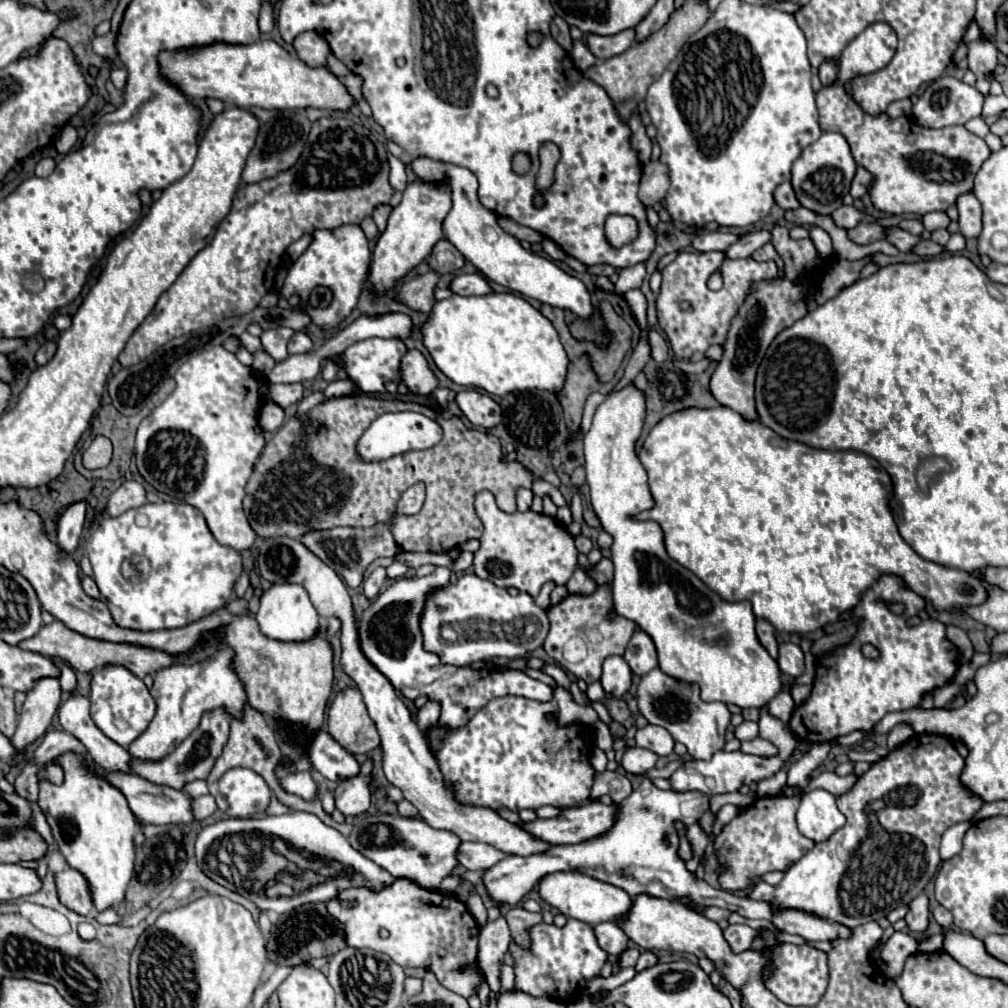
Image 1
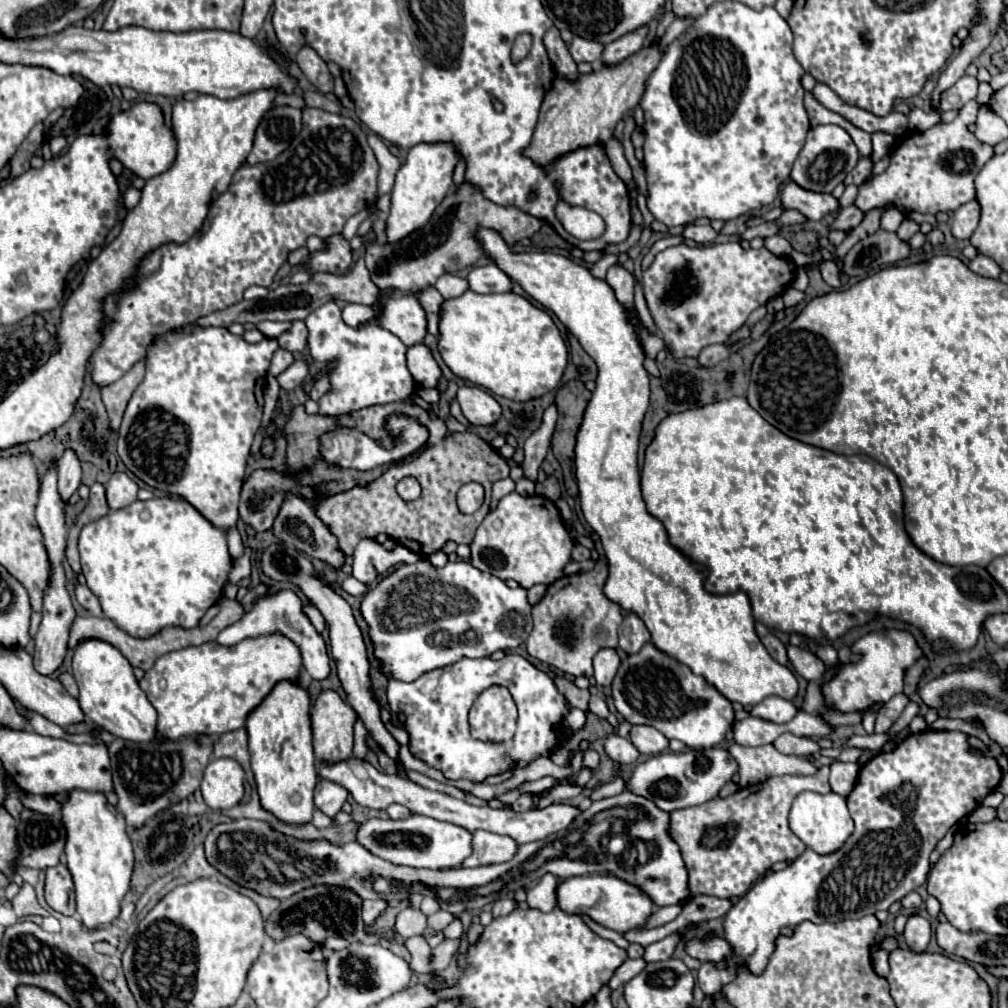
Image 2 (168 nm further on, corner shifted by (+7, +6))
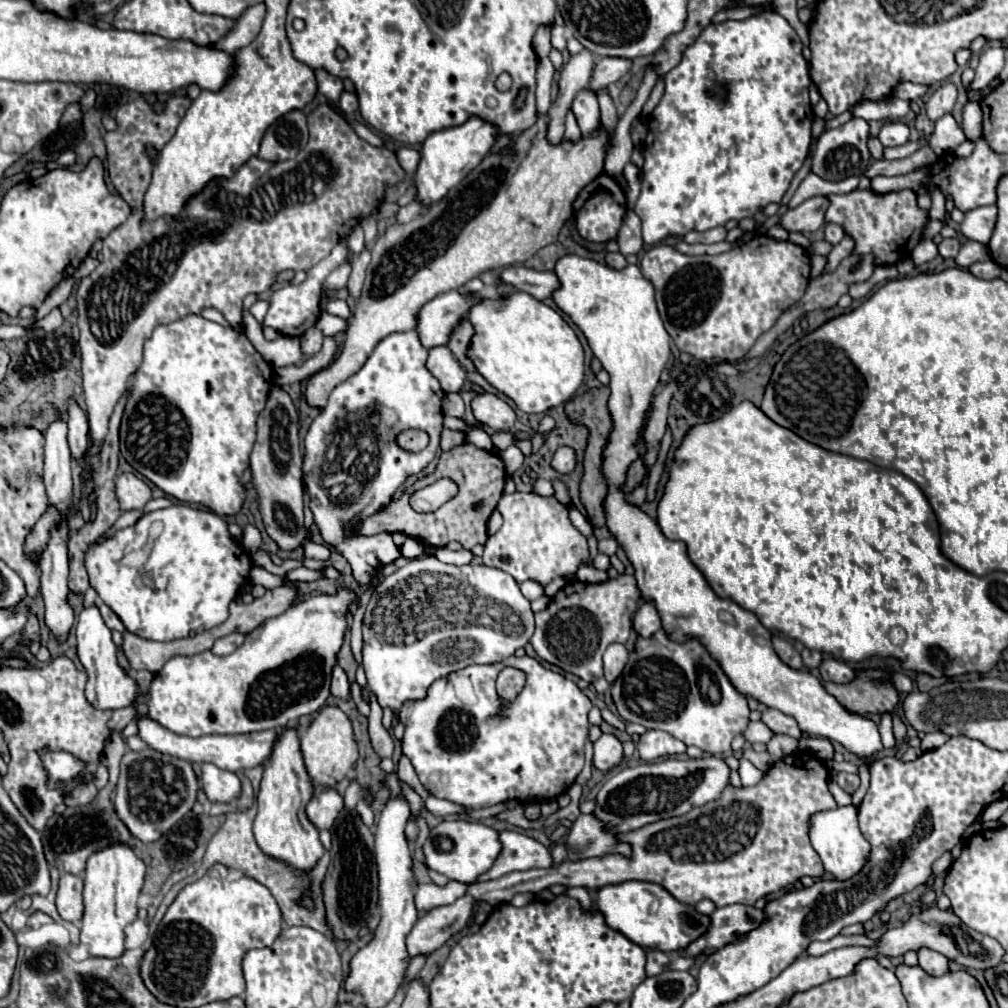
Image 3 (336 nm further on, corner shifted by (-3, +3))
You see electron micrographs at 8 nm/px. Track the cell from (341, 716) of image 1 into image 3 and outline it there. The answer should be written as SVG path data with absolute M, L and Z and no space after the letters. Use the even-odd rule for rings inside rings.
M338 707L320 709L316 721L308 727L306 733L300 735L300 749L312 783L322 787L334 787L338 781L342 781L348 775L352 763L358 759L358 749L352 735L350 719Z

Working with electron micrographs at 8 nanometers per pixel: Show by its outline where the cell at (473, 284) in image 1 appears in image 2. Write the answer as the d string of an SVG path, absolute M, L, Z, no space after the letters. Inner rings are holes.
M494 264L476 266L466 276L468 286L478 294L490 294L490 292L510 292L512 280Z

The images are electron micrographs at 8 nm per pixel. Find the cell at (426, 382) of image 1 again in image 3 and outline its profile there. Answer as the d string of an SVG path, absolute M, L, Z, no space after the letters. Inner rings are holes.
M446 345L430 349L426 365L428 365L430 373L440 381L440 385L446 393L458 393L462 389L462 385L466 381L466 371L460 367L454 353Z

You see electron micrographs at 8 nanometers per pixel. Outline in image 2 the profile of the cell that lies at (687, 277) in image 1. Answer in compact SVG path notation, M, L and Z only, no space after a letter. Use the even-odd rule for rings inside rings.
M738 242L710 246L672 246L660 252L644 272L644 296L662 332L666 350L674 358L696 358L704 346L724 344L750 312L782 294L792 284L796 266L766 248L744 250Z

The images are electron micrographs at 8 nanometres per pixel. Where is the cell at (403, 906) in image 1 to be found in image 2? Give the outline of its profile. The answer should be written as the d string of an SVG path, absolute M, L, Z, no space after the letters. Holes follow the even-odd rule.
M378 898L378 900L364 900L362 902L362 920L364 920L364 926L370 928L374 926L374 922L388 910L388 902Z

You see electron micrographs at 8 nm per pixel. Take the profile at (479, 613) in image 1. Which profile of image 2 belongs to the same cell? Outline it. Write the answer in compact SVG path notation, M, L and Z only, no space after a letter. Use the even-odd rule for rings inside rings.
M418 560L416 564L402 564L398 570L394 570L390 576L382 578L376 586L372 586L368 590L360 610L362 610L362 616L366 618L368 626L370 626L370 634L372 634L372 640L374 640L374 654L382 660L384 674L392 676L392 678L400 678L404 682L412 682L418 676L422 676L424 672L430 672L434 668L444 668L448 664L454 664L462 656L466 656L466 658L484 658L484 656L494 654L496 650L514 650L522 642L526 642L528 634L532 632L532 606L526 600L526 590L520 588L520 586L518 588L508 588L500 578L496 578L488 572L480 572L474 566L470 566L468 562L460 562L460 560L458 562L448 562L444 568L432 568L430 562L422 562L422 560Z

